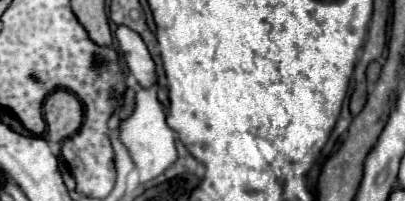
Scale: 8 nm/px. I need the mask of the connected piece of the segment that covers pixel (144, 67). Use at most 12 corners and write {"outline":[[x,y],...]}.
{"outline":[[128,26],[116,38],[142,88],[156,82],[156,64],[142,36]]}

